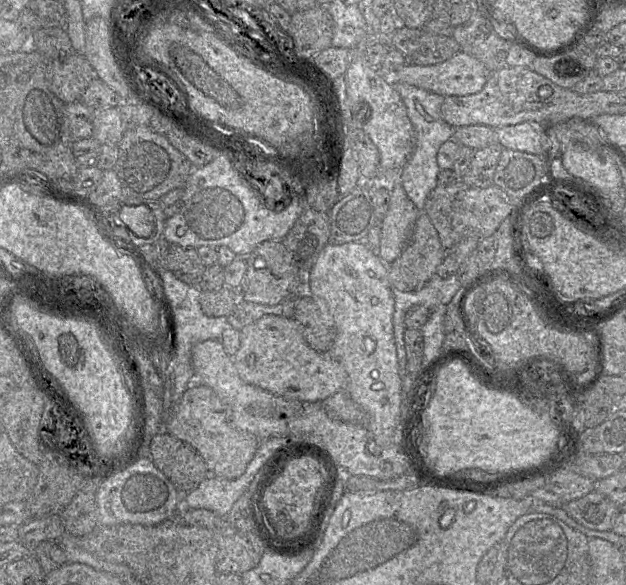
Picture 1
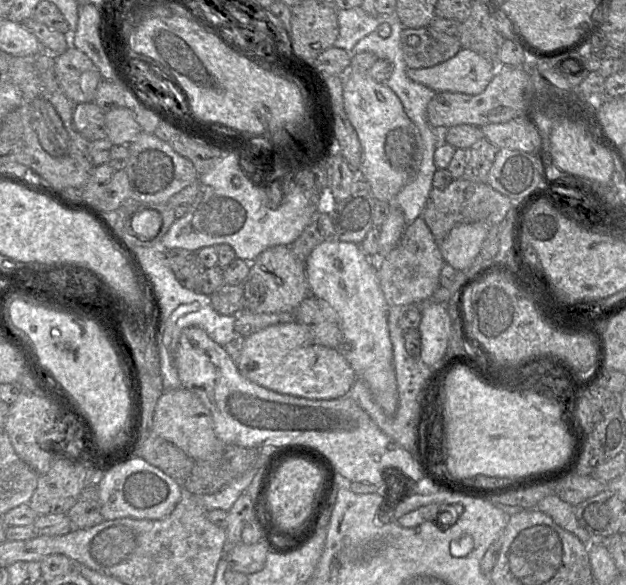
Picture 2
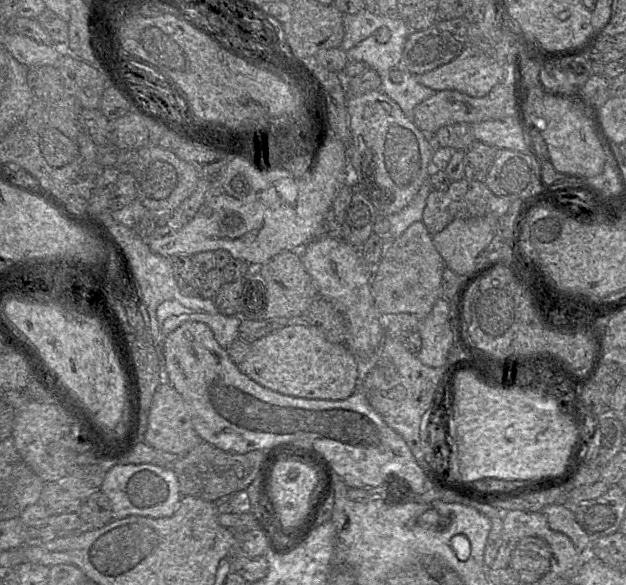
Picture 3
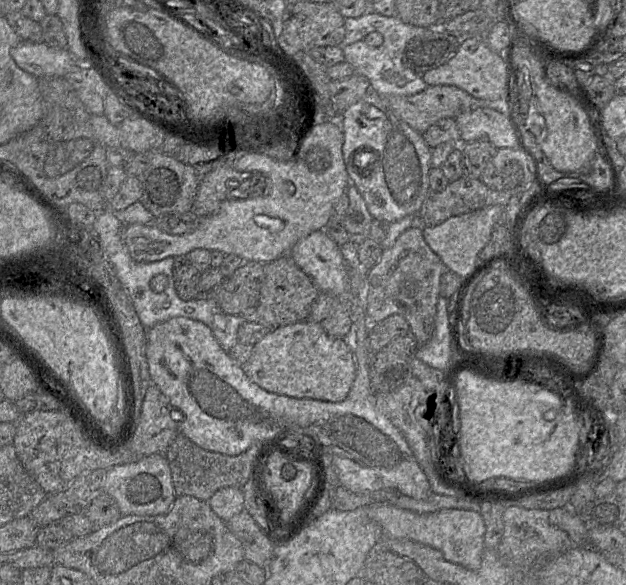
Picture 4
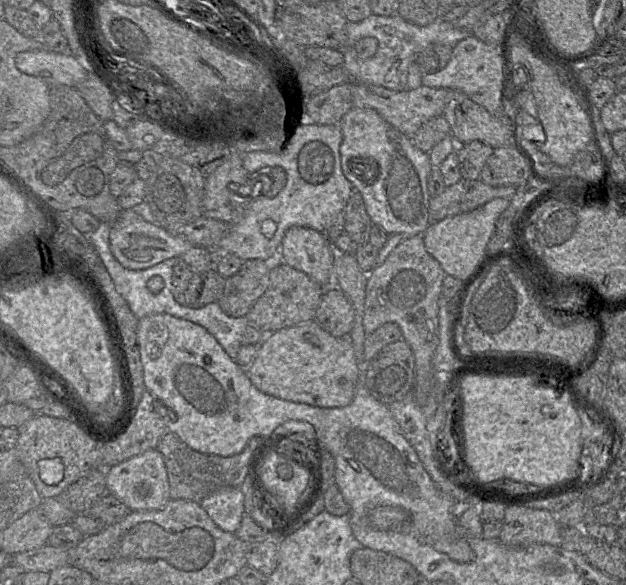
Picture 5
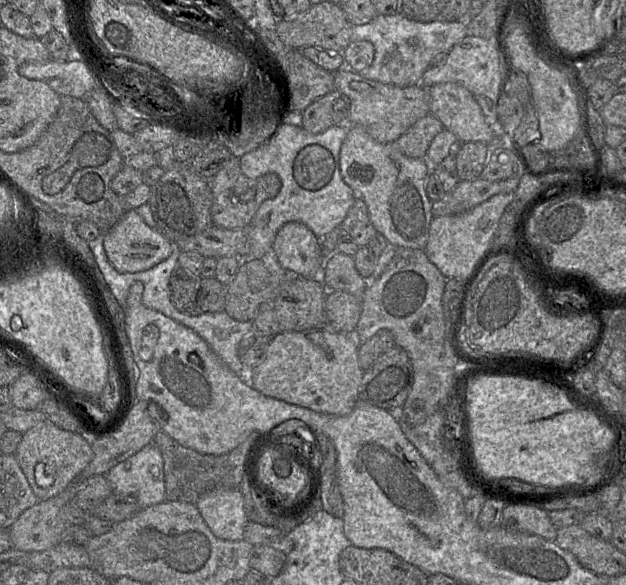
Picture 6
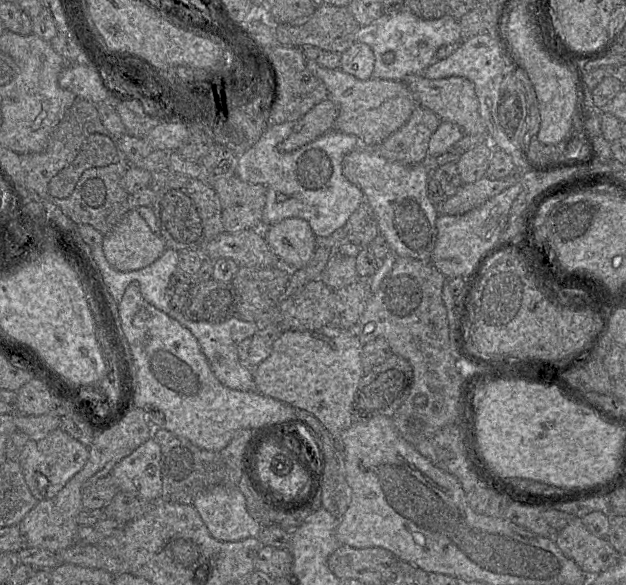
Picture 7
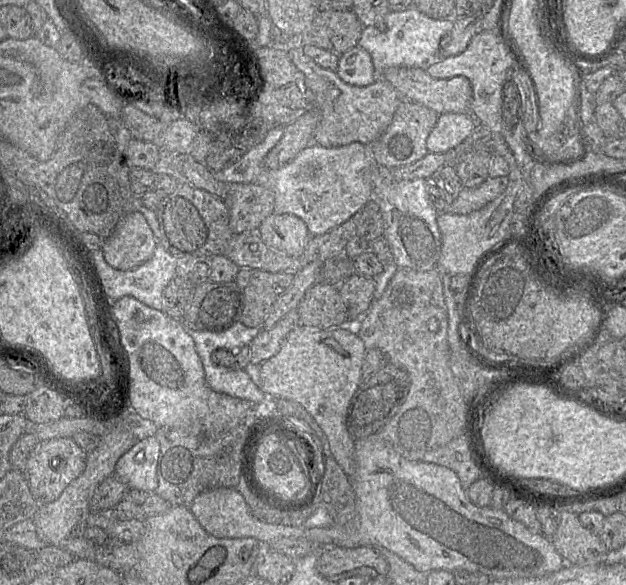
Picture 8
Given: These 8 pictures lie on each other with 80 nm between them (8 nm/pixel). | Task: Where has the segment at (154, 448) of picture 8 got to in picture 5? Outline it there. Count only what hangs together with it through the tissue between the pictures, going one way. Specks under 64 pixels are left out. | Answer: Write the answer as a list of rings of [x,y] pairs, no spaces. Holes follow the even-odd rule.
[[[150,449],[105,470],[106,493],[111,493],[131,511],[148,511],[163,508],[170,499],[169,481],[163,455]]]

